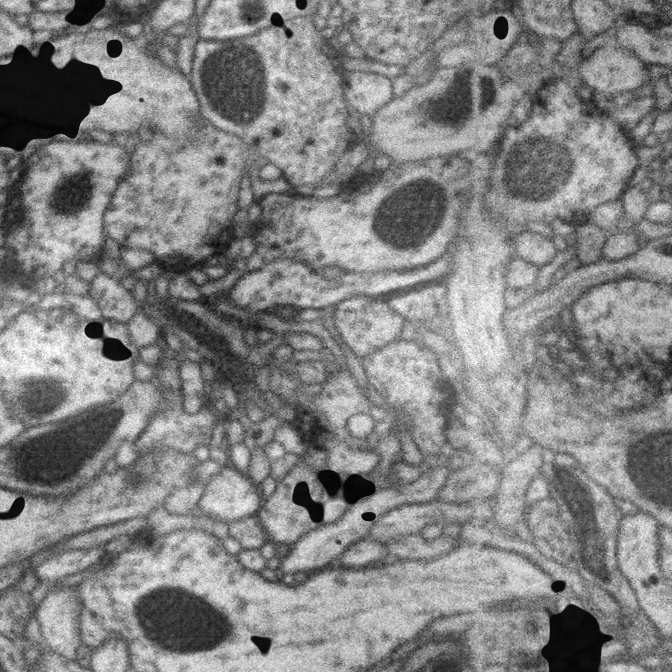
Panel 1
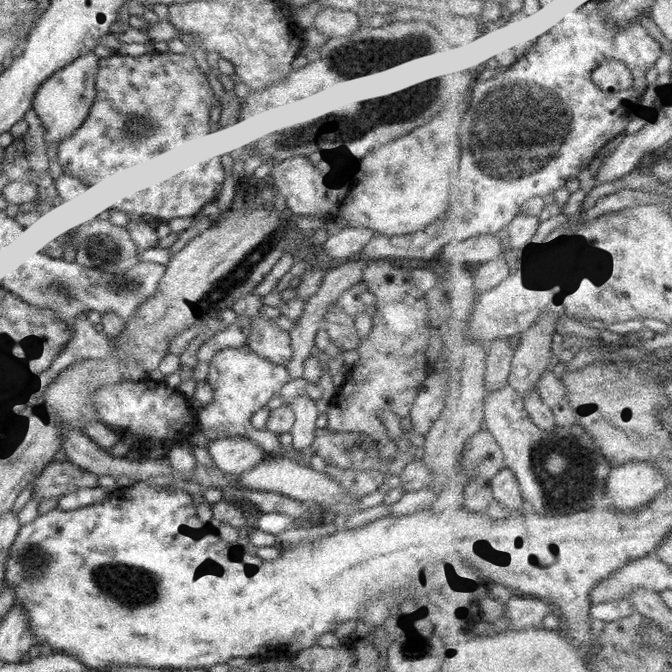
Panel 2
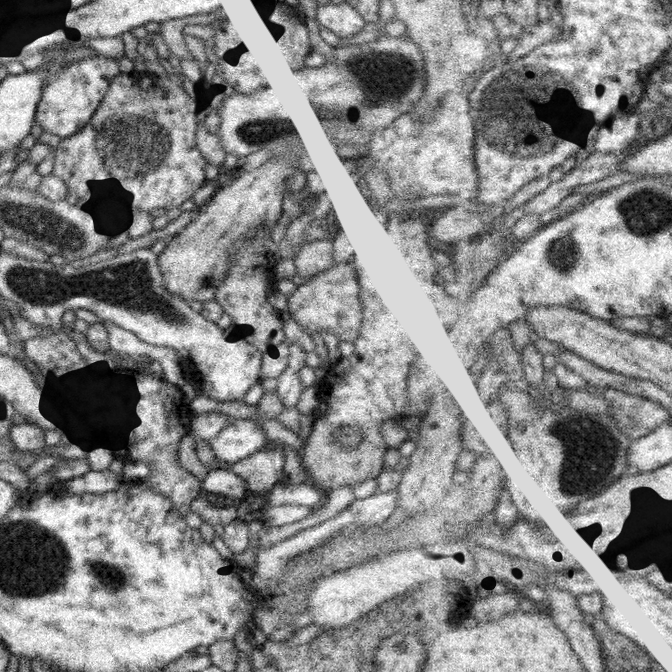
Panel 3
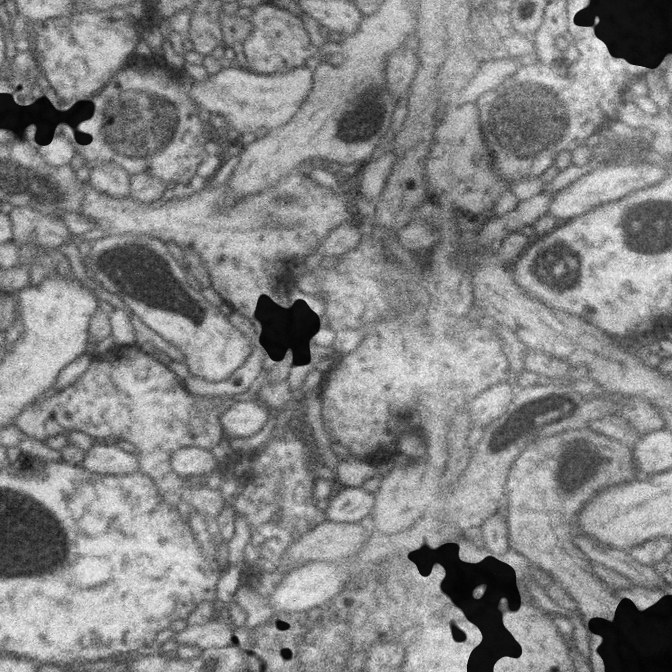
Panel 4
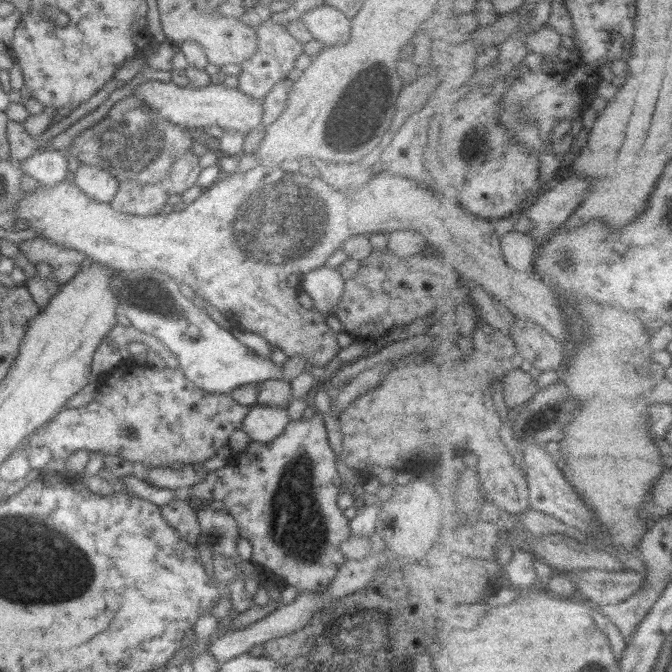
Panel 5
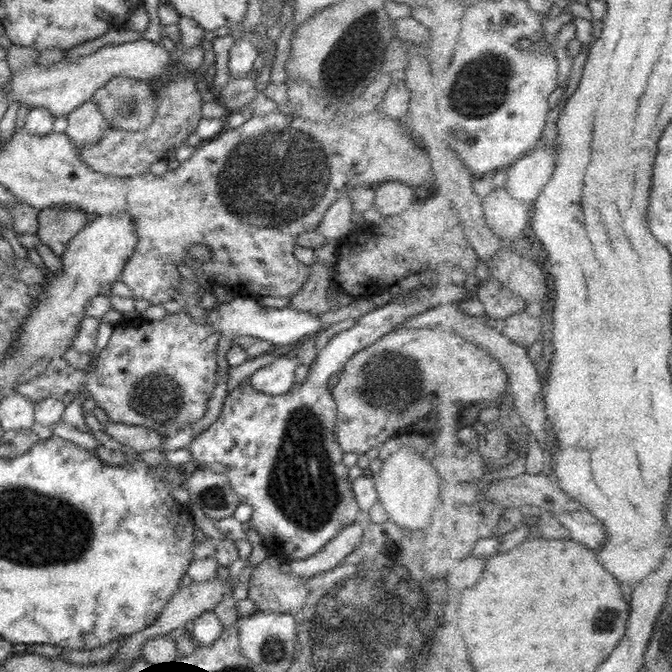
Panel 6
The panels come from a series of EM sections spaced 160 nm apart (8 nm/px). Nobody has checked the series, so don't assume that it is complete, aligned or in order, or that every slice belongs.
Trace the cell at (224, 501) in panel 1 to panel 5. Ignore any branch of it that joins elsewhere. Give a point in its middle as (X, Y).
(263, 424)

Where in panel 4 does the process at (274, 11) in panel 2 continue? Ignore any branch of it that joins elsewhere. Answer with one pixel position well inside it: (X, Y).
(277, 43)

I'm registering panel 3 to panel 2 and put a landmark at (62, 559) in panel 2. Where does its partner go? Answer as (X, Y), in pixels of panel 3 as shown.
(52, 551)

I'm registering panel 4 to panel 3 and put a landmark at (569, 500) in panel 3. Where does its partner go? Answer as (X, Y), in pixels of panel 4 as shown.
(546, 509)

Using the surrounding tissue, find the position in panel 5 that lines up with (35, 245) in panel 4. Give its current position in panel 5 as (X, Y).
(38, 269)

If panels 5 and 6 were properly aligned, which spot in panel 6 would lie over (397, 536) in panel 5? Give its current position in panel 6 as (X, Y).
(400, 488)

